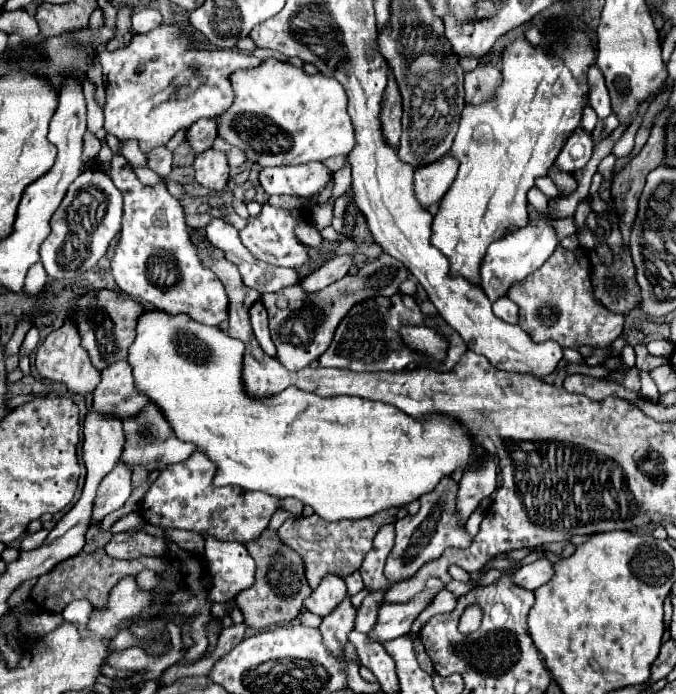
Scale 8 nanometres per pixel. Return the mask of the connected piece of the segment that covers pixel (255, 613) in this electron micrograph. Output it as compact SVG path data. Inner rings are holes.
M265 530L257 540L245 544L253 560L257 562L255 584L249 590L237 594L237 608L245 616L245 626L253 630L265 630L275 624L287 624L301 614L303 600L311 594L311 588L305 578L305 566L301 556L289 546L281 544L275 530Z

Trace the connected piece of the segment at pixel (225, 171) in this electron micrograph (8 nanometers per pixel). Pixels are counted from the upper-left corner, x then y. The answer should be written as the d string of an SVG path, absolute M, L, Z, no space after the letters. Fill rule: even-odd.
M205 150L195 156L193 162L195 168L195 180L215 192L221 192L227 186L229 180L229 164L227 164L227 154L219 150Z

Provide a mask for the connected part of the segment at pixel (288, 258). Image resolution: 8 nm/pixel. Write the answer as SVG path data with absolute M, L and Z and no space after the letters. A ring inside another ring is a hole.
M263 204L263 210L257 218L249 218L249 224L239 232L241 242L245 244L245 248L263 262L269 262L273 266L301 266L307 262L307 248L297 240L295 232L295 218L289 216L289 210L281 210L281 208L273 208L271 204Z

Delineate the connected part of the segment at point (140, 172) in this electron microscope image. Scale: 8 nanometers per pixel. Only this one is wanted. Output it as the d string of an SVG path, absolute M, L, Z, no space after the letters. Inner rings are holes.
M141 166L141 168L133 168L133 172L137 174L137 178L143 182L143 184L147 184L147 186L155 186L161 178L153 172L153 170L149 170L147 166Z

